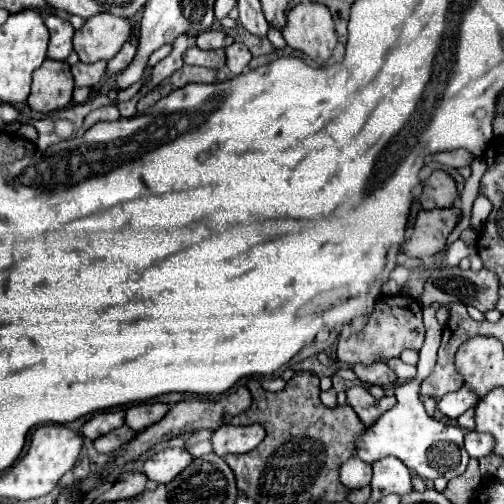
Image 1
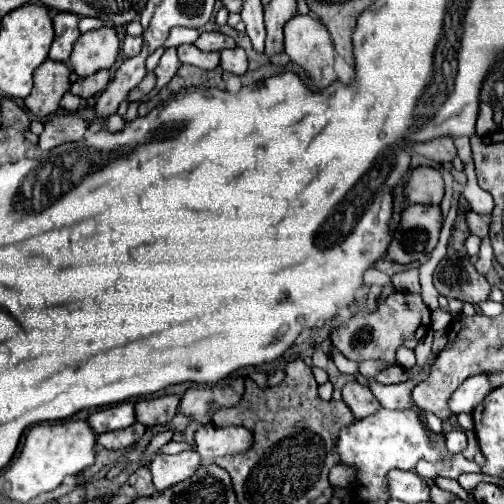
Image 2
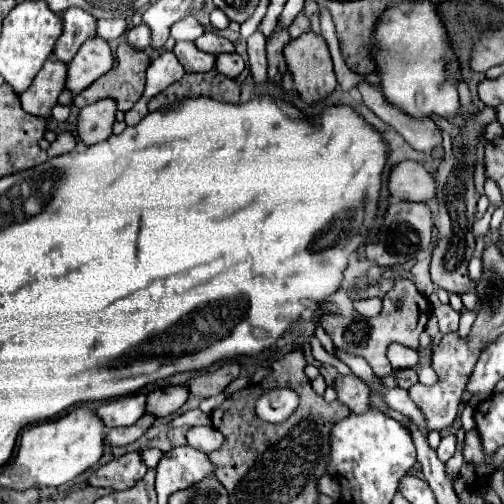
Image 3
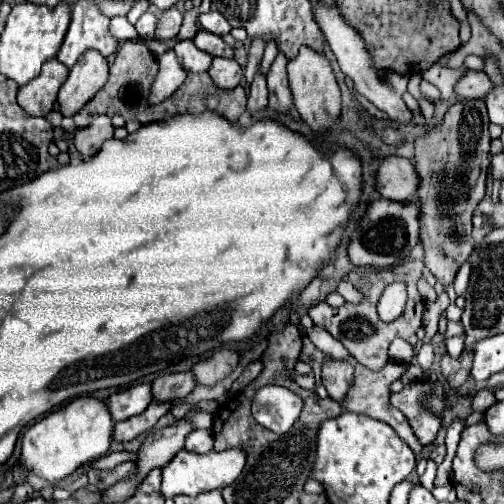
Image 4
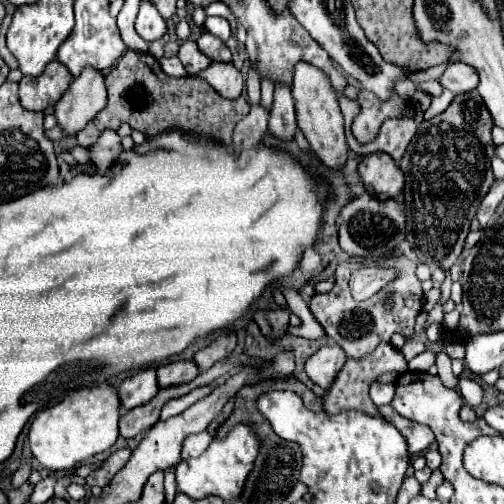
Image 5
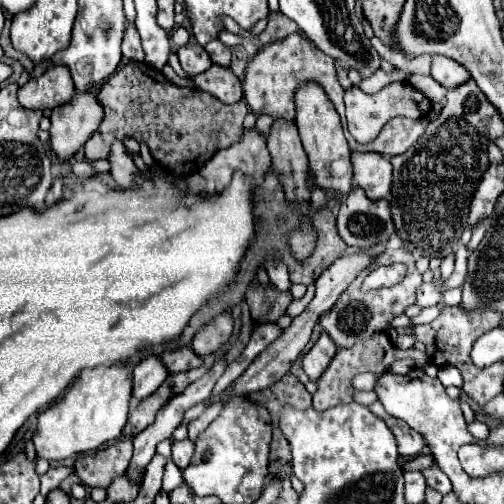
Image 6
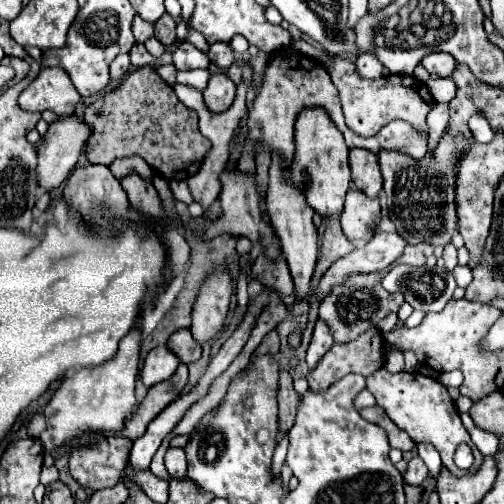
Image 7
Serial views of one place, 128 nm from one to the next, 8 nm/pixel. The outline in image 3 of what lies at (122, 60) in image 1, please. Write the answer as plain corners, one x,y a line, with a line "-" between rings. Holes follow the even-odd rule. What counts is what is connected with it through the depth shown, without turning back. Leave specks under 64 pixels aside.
140,24
140,26
134,26
126,32
126,42
128,44
134,44
134,48
148,48
148,38
150,38
150,28
146,24

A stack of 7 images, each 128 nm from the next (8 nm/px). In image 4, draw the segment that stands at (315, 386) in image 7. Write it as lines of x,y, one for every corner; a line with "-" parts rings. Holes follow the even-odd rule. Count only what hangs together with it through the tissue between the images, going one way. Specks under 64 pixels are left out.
388,360
386,366
384,366
382,370
378,370
378,372
372,372
372,370
368,370
368,368
364,368
364,366
356,366
356,368
354,368
354,384
352,384
352,388
348,390
348,396
344,398
342,408
348,410
348,412
366,414
366,416
372,416
372,418
376,418
376,420
382,420
382,422
390,424
390,426
398,432
398,436
400,436
404,442
408,442
410,448
412,448
416,454
420,454
420,452
422,452
422,446
420,446
420,442
416,442
416,436
412,436
412,428
408,428
408,420
404,420
404,414
402,414
400,410
396,410
396,408
392,408
392,406
388,404
388,398
390,398
388,388
390,388
390,384
392,384
394,380
398,380
398,378
408,370
408,366
410,366
410,364
400,364
400,362
392,362
392,360

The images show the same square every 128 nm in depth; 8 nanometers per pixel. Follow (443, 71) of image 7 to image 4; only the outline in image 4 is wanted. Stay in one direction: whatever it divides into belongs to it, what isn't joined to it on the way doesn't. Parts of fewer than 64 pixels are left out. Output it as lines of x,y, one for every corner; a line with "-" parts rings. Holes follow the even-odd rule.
466,70
464,76
456,82
454,92
462,98
484,98
484,94
492,88
492,82
488,80
488,76
484,72
476,72
476,70

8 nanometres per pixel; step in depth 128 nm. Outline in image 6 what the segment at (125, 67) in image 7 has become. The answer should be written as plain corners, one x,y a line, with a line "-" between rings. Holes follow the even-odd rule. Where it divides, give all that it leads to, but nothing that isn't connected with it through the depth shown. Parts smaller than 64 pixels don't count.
128,24
128,30
126,30
124,42
122,42
122,58
124,58
124,62
142,62
144,60
140,36
132,24

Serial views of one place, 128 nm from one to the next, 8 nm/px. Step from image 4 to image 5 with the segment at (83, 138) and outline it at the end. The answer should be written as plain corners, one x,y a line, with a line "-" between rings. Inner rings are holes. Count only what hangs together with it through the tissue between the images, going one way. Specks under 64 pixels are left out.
108,130
108,132
100,134
100,140
88,152
90,152
90,158
96,166
96,170
104,174
116,164
116,160
120,158
120,152
124,152
124,150
120,144
120,136
116,132

